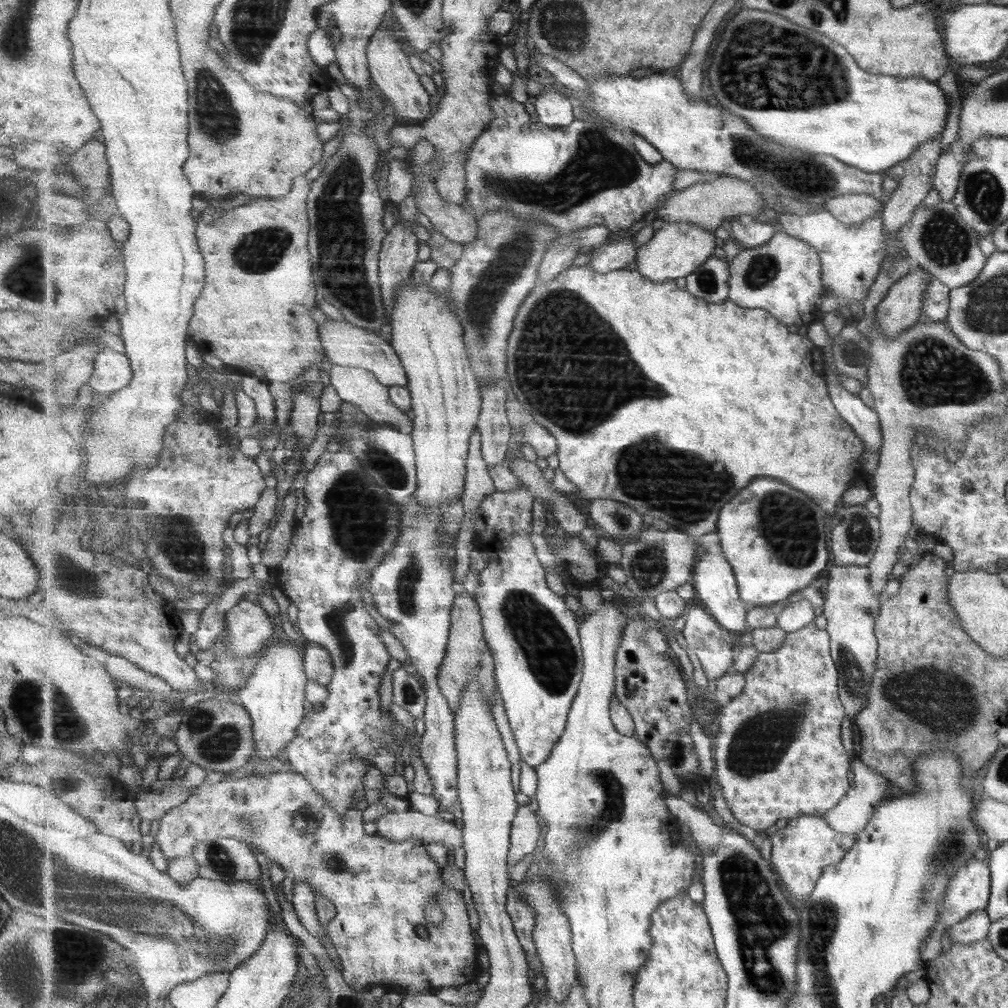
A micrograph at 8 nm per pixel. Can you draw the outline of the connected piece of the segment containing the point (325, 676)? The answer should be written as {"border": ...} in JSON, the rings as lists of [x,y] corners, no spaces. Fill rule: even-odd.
{"border":[[[308,642],[304,649],[304,669],[308,673],[308,680],[327,687],[334,675],[333,657],[322,646]]]}

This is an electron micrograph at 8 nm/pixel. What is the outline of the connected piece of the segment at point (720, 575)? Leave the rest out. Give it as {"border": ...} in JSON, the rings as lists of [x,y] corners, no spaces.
{"border":[[[706,551],[701,557],[696,558],[692,583],[696,588],[698,598],[725,631],[745,632],[745,628],[748,627],[748,605],[741,598],[736,573],[723,551],[719,554]]]}

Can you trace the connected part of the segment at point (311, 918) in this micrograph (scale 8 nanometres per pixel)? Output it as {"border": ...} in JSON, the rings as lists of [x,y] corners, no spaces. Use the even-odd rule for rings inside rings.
{"border":[[[297,881],[293,883],[292,904],[297,918],[305,927],[305,930],[316,937],[322,944],[326,937],[319,920],[317,920],[317,910],[315,910],[315,893],[311,884]]]}

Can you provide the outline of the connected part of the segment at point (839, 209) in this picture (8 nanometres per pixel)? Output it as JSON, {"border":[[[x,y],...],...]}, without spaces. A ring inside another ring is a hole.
{"border":[[[842,194],[834,196],[827,201],[825,211],[831,213],[841,224],[851,226],[859,225],[865,219],[878,214],[882,208],[876,197],[867,194]]]}

